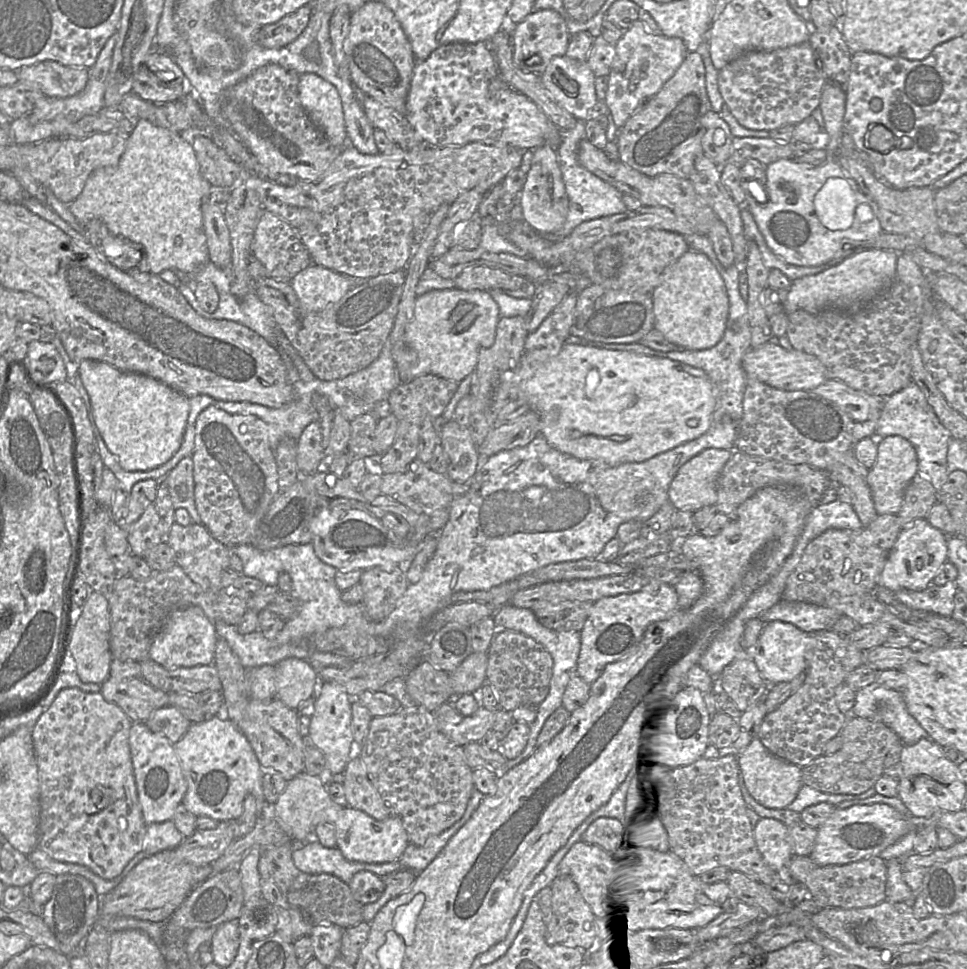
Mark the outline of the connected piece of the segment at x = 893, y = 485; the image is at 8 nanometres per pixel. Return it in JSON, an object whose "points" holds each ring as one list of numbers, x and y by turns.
{"points":[[899,435,877,438,877,455,873,467,869,469,867,482,878,515,897,515,903,503,905,489,917,473,916,452,907,439]]}

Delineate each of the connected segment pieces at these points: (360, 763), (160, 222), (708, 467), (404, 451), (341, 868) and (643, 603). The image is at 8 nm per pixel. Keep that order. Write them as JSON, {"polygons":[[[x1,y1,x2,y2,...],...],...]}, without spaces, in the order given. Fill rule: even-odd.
{"polygons":[[[355,749,342,776,348,806,361,810,378,821,392,816,378,789,371,782,361,749]],[[143,119,134,121,134,129,118,164,93,171,81,194,70,203,70,211,83,226,93,219,102,221,114,238,108,241,118,244,114,250,138,255,141,260,143,255,150,273,160,274,166,270,191,273,209,261,202,203,205,196,212,194,214,186,201,174,191,133,176,132]],[[705,449,682,465,668,489,674,507,694,513,702,507,716,505,718,478,734,451]],[[433,374,422,375,409,382,400,383,389,395,387,402,397,419,397,430,392,446,378,457,378,469,382,474,403,472,417,458,420,430,425,418,439,420,454,396,459,382]],[[317,839,304,844,295,844,292,853,295,866,307,874,331,874,349,884,354,875,368,871,384,877,402,869,400,860,383,864,366,864,347,860,339,848,328,848]],[[665,583,660,584,657,591,624,593,594,601,580,631,577,675,591,685,599,678,606,665,635,652,650,624,668,619,678,609,677,593,672,586]]]}

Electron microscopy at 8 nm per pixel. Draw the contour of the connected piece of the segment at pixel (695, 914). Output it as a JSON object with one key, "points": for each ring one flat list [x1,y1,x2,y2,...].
{"points":[[632,840,613,847,577,841,558,865,559,876,571,878,577,885,583,899,595,916,606,922,612,930,632,933,652,929,704,927,718,915,734,911,740,902,726,882,703,883,692,875,685,863,672,853,655,853,646,850]]}

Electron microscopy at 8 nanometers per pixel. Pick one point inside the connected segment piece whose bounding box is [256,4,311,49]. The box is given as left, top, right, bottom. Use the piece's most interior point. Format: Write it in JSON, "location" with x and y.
{"location":[281,33]}

